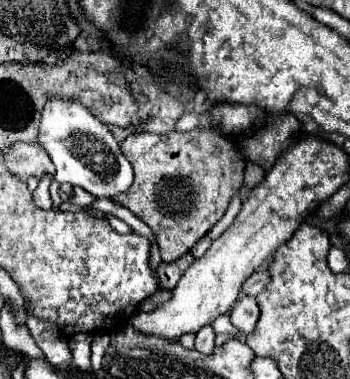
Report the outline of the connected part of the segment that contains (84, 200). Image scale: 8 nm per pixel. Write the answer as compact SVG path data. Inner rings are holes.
M74 187L74 197L72 197L72 203L76 203L76 205L84 207L84 205L90 205L94 199L96 199L96 197L94 197L94 195L90 195L88 191L84 191L82 187Z

